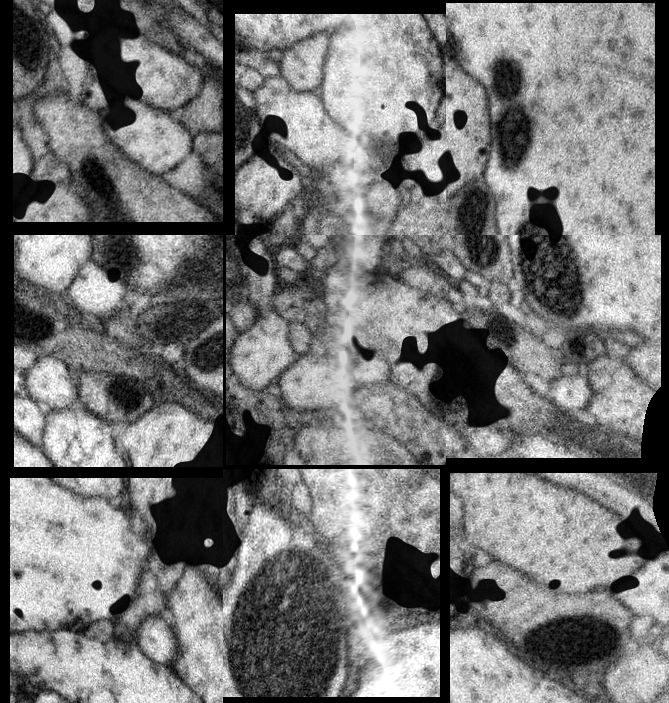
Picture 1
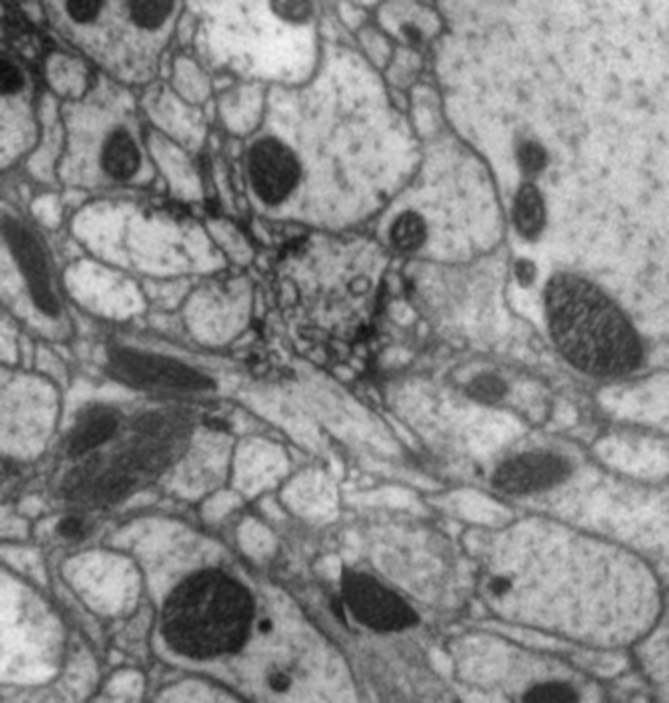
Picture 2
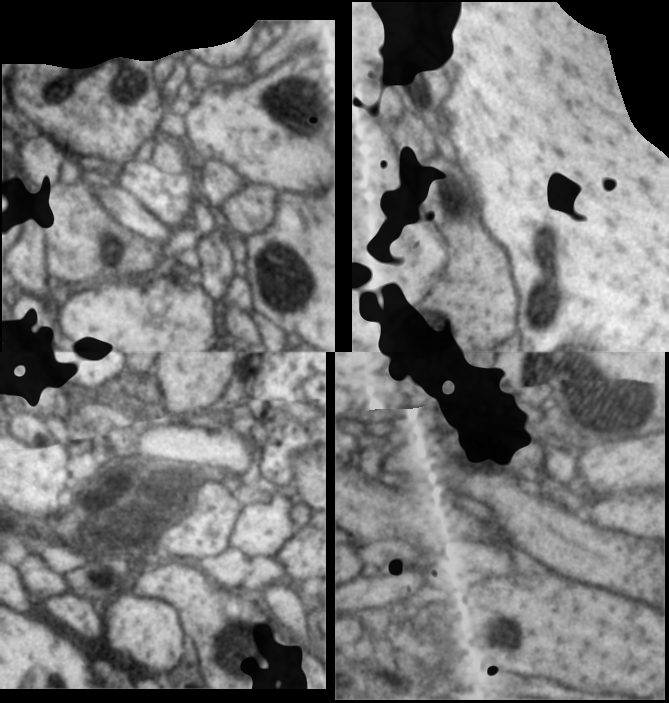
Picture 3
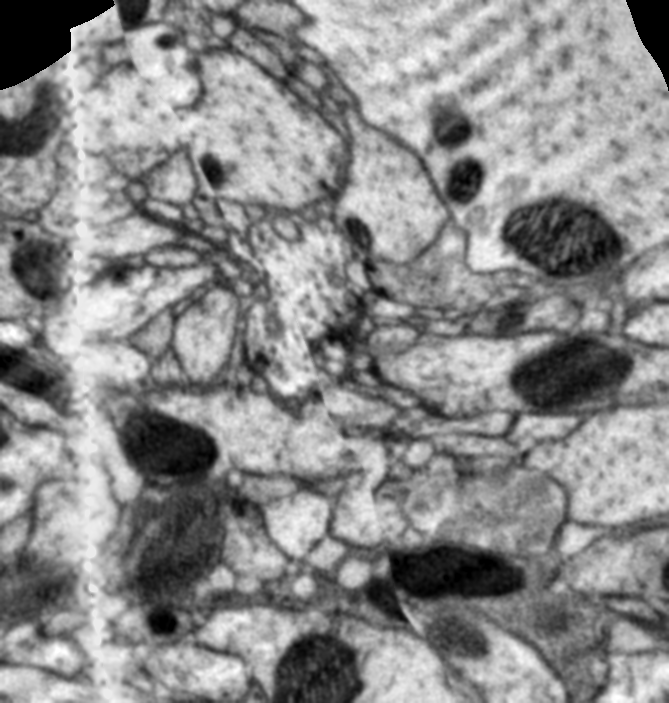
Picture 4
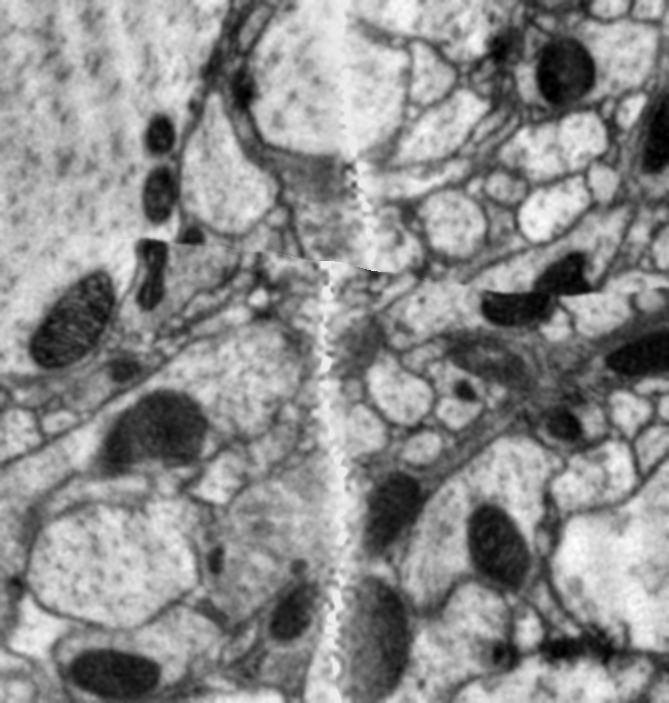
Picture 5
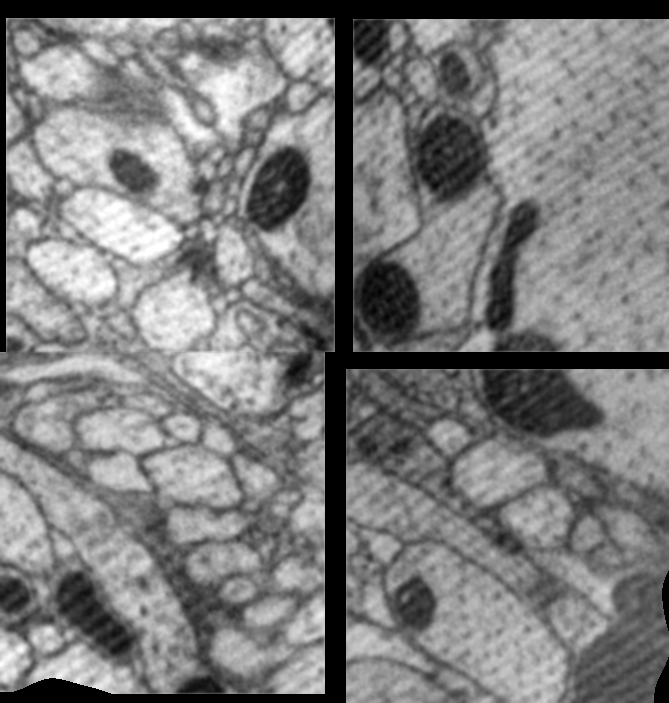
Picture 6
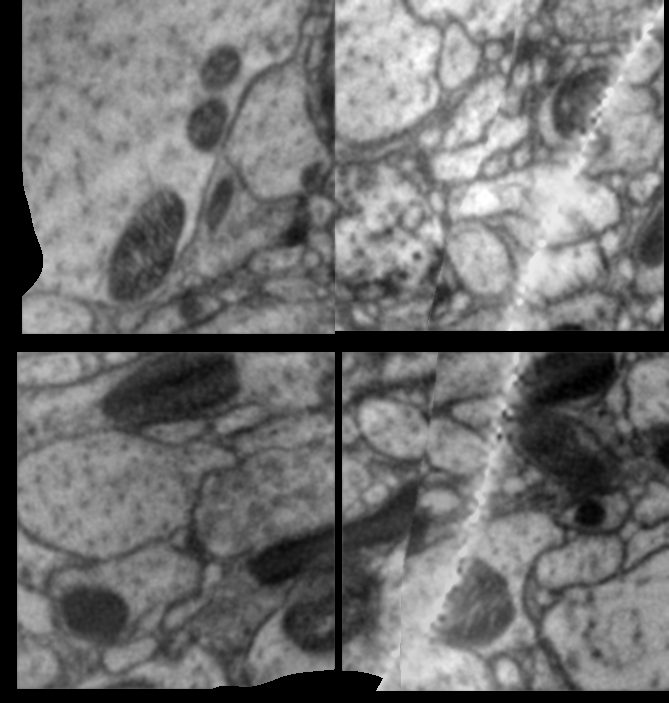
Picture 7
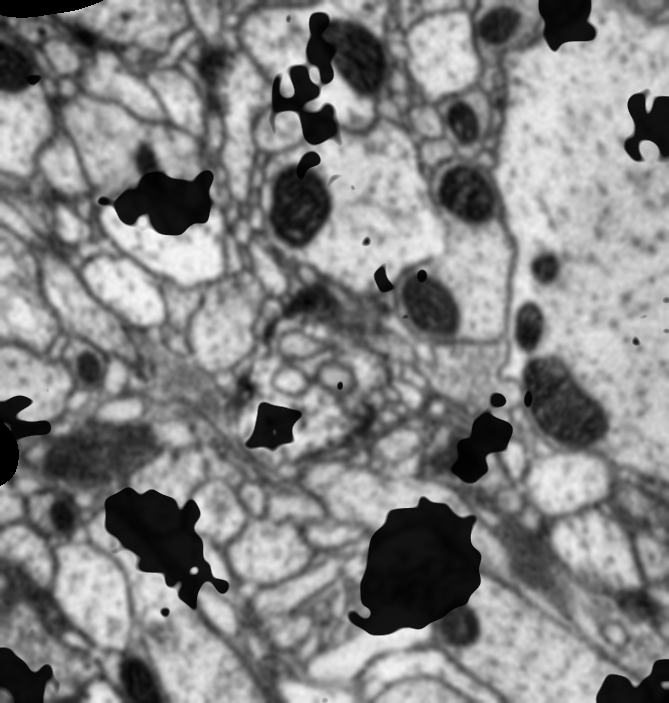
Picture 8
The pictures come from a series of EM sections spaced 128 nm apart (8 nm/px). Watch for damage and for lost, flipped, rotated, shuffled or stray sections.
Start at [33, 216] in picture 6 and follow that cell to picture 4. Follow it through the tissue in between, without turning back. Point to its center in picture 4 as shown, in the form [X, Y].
[11, 334]

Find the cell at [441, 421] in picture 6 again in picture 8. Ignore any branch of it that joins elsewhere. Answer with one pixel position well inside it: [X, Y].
[513, 454]

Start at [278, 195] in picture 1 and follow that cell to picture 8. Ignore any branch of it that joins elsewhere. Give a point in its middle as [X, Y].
[220, 333]

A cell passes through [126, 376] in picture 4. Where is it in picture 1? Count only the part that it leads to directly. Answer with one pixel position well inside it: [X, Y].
[147, 134]

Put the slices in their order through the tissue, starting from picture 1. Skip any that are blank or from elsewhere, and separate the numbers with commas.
1, 5, 7, 4, 2, 3, 8, 6

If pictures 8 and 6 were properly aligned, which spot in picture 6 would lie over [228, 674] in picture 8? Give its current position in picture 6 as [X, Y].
[167, 584]

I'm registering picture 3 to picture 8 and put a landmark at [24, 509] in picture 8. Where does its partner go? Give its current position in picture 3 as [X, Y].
[57, 589]

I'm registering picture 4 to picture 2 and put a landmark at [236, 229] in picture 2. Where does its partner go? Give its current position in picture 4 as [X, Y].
[192, 248]

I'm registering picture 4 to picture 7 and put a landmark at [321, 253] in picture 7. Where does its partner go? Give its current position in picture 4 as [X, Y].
[357, 296]

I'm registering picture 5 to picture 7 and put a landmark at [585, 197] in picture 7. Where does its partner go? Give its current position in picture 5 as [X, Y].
[574, 138]

